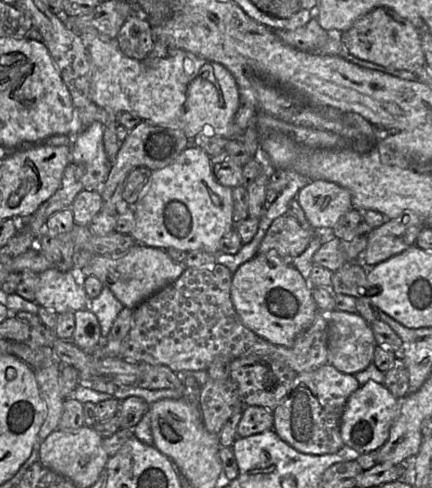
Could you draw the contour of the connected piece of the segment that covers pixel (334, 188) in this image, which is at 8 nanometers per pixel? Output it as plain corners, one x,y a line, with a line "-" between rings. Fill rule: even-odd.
312,180
298,191
295,199
315,231
328,235
339,219
353,208
350,191
326,180

